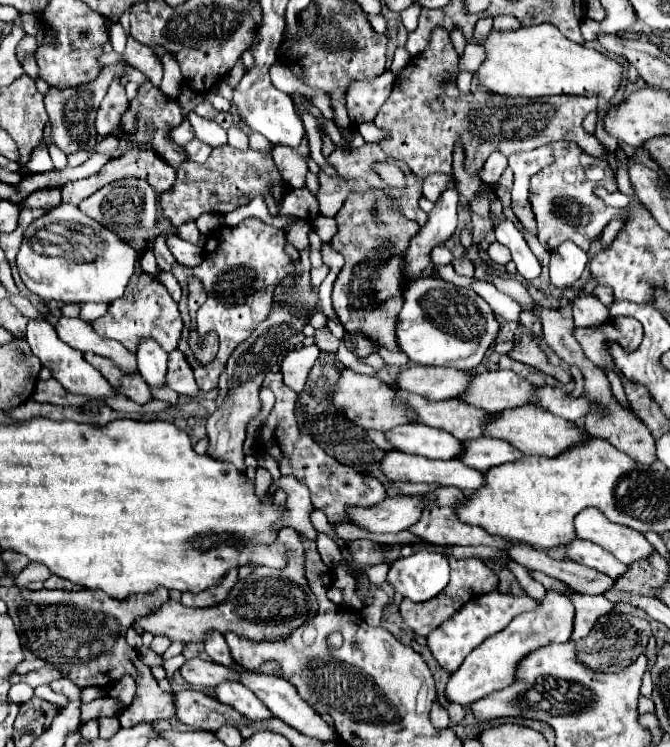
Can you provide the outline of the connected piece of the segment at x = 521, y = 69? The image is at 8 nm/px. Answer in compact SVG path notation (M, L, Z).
M551 25L521 27L517 31L495 31L483 43L487 59L477 71L477 81L483 89L511 97L543 97L543 95L583 95L603 97L611 101L621 85L623 67L605 53L577 45L563 37Z

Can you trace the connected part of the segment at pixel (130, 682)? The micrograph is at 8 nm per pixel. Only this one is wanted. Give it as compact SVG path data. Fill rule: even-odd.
M131 675L119 677L119 681L111 681L111 685L107 685L107 693L129 705L135 697L135 679Z

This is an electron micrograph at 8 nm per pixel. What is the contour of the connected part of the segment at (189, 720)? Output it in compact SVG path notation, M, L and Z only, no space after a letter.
M179 691L179 693L173 693L173 697L175 697L177 719L193 729L217 731L223 725L231 725L231 727L249 725L249 719L245 719L233 707L223 705L221 701L205 693Z

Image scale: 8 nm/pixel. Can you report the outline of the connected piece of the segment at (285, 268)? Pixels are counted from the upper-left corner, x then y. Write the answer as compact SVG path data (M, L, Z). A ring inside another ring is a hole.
M247 219L245 223L241 223L237 227L217 229L213 235L207 237L205 251L207 251L207 257L203 259L203 263L189 269L175 261L169 247L165 245L163 235L159 235L153 243L153 253L155 253L159 269L171 271L175 275L175 279L179 281L179 285L183 287L183 299L179 301L179 313L181 313L183 325L187 325L187 329L189 329L189 315L187 315L187 301L185 301L187 275L199 277L207 289L207 301L197 311L197 321L209 321L207 327L217 331L221 347L219 347L219 353L213 363L203 367L193 357L189 361L189 365L195 373L195 381L197 381L199 389L211 391L213 387L217 387L217 379L219 379L221 371L225 369L225 363L231 357L231 353L239 347L239 343L243 343L247 339L247 335L251 335L255 331L255 327L261 321L267 319L271 305L273 305L275 287L283 281L283 277L287 277L295 271L291 265L291 257L287 257L287 253L285 253L283 229L269 227L259 219Z

